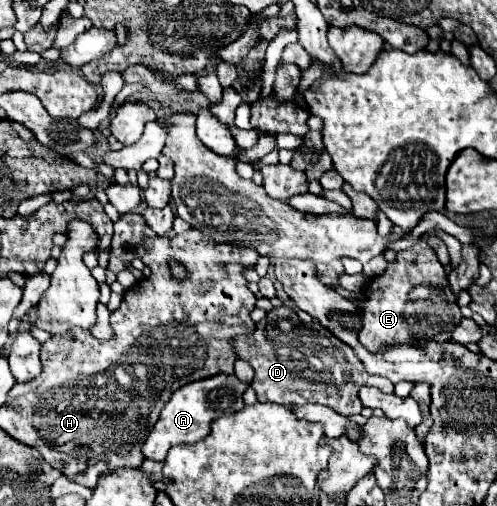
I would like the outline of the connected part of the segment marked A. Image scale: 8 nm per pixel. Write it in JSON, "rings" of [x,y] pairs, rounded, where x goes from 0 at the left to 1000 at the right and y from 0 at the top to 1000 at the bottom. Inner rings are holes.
{"rings":[[[437,739],[429,747],[412,747],[412,751],[400,751],[400,755],[364,763],[344,783],[344,791],[332,798],[316,838],[304,846],[296,870],[284,885],[288,901],[296,909],[328,913],[340,885],[348,885],[356,877],[392,877],[392,874],[408,870],[421,858],[421,834],[429,834],[429,830],[437,830],[441,822],[453,822],[453,818],[473,818],[489,806],[485,779],[493,775],[493,767],[497,767],[497,759],[481,755],[473,739],[465,739],[465,743]]]}

